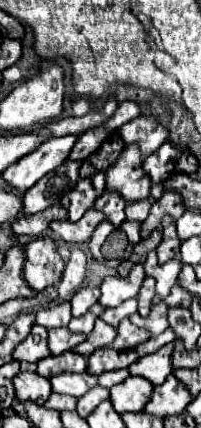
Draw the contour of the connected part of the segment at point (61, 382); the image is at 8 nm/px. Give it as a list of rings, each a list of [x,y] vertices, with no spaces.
[[[86,372],[82,374],[56,374],[54,378],[50,378],[52,382],[52,390],[60,392],[60,394],[70,394],[70,396],[84,396],[92,386],[98,384],[96,376],[90,376]]]

